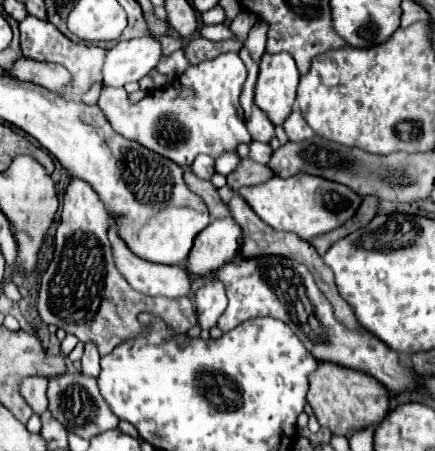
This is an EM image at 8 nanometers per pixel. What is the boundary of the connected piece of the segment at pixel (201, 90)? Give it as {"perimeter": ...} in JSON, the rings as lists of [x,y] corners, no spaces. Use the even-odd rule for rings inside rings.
{"perimeter":[[[221,53],[215,59],[187,67],[171,85],[147,91],[139,103],[131,103],[125,89],[105,85],[97,105],[119,135],[141,143],[185,169],[199,153],[217,159],[225,151],[235,151],[239,143],[251,143],[239,103],[245,79],[247,69],[239,55]]]}

